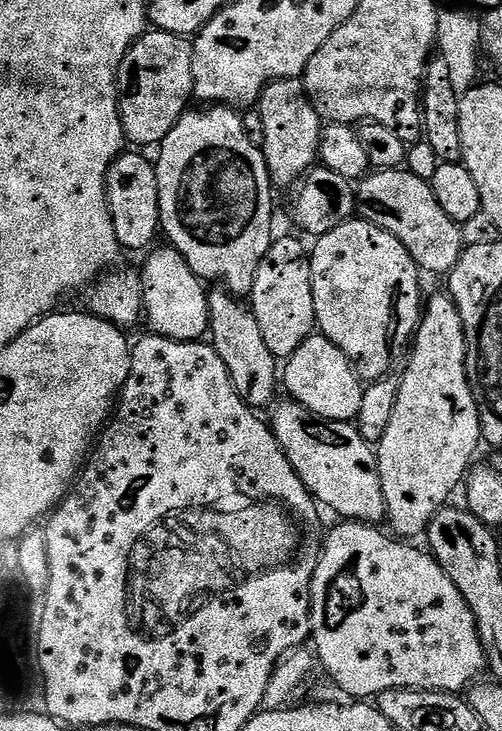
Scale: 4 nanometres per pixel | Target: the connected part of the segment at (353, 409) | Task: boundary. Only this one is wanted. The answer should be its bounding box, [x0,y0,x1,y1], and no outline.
[282,334,365,422]

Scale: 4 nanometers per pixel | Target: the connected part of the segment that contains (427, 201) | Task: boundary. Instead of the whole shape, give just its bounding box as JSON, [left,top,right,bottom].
[354,168,466,274]

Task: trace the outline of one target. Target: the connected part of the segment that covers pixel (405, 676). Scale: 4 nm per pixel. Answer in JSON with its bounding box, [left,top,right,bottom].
[310,522,486,698]

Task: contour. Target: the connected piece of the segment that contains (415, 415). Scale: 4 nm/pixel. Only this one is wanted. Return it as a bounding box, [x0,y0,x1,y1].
[378,294,482,538]

